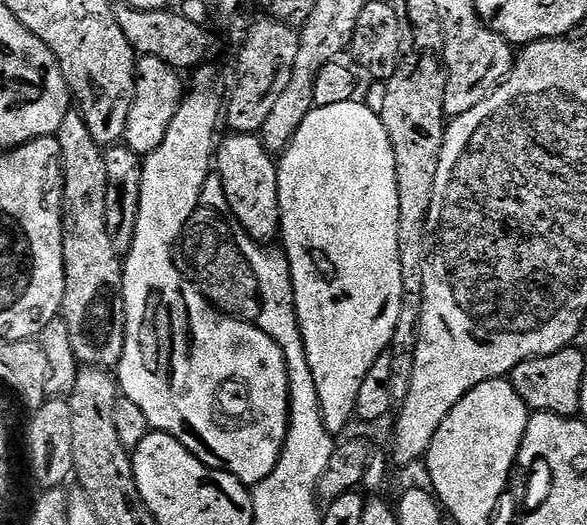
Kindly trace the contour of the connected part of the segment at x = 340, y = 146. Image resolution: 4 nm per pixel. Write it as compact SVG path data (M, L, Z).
M355 99L348 103L332 103L332 107L314 108L308 115L308 119L304 119L304 123L300 123L300 131L296 131L292 143L286 148L286 152L281 154L278 161L278 190L280 191L280 215L282 216L280 245L286 254L286 258L290 261L290 274L294 284L294 302L298 312L298 322L300 323L300 331L302 332L304 347L308 355L308 367L312 367L312 379L316 379L316 395L320 395L320 411L322 412L324 425L328 427L330 433L335 435L341 435L349 427L350 421L353 422L355 420L356 395L360 395L360 387L364 384L364 378L368 375L369 369L372 368L372 363L376 363L376 359L380 359L380 355L389 350L392 331L396 331L396 319L400 319L400 303L402 302L402 280L400 279L400 195L396 191L396 159L392 155L392 143L388 139L388 131L384 127L381 116L375 110L373 113L368 106L361 105L360 101Z

